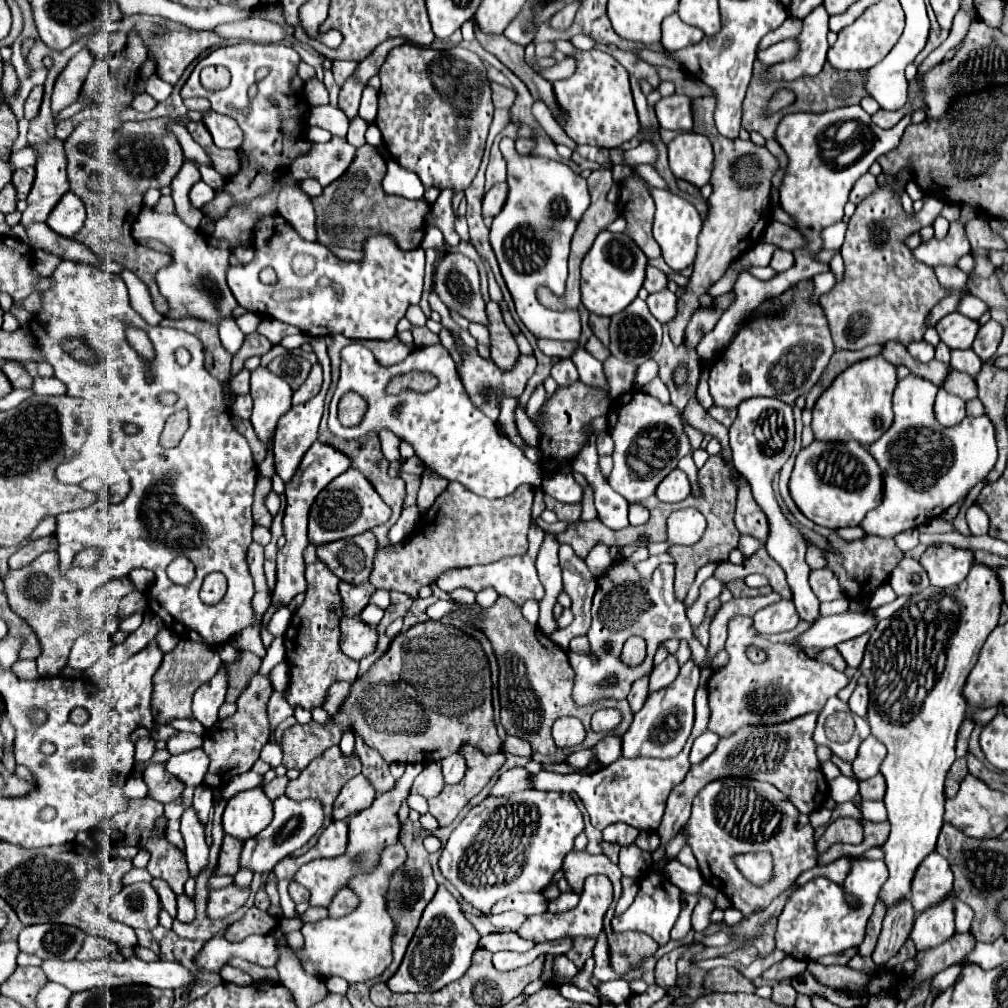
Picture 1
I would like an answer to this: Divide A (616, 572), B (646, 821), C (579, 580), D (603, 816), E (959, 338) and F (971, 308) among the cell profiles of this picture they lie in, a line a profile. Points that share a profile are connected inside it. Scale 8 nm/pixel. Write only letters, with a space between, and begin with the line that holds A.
A
B D
C
E
F

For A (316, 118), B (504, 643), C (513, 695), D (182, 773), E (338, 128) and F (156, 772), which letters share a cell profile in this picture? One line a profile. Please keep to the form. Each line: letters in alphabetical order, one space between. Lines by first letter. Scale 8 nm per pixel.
A E
B C
D
F

